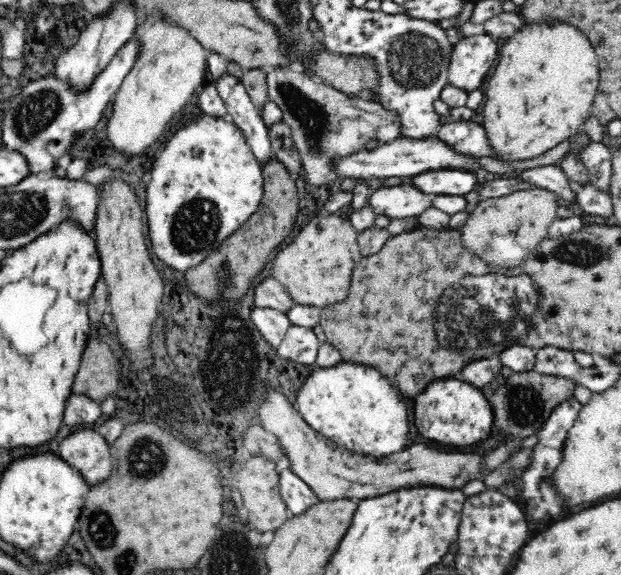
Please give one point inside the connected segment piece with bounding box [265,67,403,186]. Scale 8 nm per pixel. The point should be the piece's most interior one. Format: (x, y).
(325, 123)

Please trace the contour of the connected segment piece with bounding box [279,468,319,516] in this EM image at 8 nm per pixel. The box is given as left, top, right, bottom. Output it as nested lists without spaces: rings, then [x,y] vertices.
[[[290,468],[279,473],[279,493],[286,508],[294,516],[306,512],[319,501],[316,493],[303,480],[292,474]]]

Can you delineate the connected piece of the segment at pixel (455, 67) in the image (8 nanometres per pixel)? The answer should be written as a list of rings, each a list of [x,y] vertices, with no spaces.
[[[485,33],[483,35],[462,37],[458,43],[452,45],[452,50],[449,54],[448,84],[468,92],[480,89],[486,74],[490,72],[490,68],[498,60],[499,49],[500,43],[494,42],[491,36]]]

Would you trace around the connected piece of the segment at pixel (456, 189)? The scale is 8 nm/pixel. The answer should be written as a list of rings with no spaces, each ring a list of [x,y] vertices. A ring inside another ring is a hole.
[[[430,170],[413,176],[410,184],[426,194],[465,195],[473,189],[475,175],[462,170]]]

